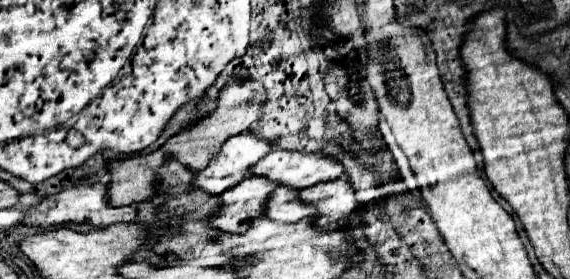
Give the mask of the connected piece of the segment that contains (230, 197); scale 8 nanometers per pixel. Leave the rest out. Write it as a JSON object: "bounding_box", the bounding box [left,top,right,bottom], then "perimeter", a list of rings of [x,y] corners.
{"bounding_box":[209,176,277,232],"perimeter":[[[249,176],[235,184],[235,188],[227,188],[219,200],[219,212],[209,220],[209,226],[223,232],[239,232],[243,224],[249,226],[249,222],[257,218],[267,194],[275,188],[277,184],[263,176]]]}

